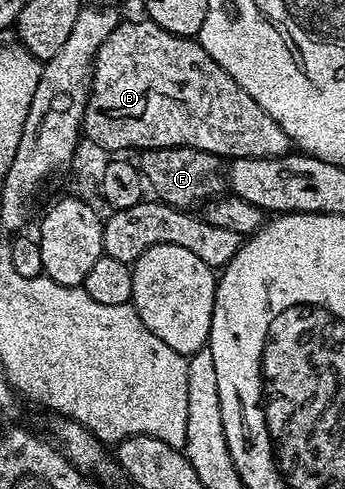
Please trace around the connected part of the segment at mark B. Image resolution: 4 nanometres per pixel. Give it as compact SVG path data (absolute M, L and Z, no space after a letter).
M149 18L141 19L130 20L127 24L126 21L119 22L116 30L112 30L108 42L104 42L104 46L100 46L100 50L96 54L94 76L90 79L90 97L86 103L84 118L82 119L85 139L90 139L96 147L110 152L106 154L122 154L125 153L122 152L125 148L138 148L137 150L148 148L194 148L197 152L207 156L221 156L236 161L240 158L285 156L291 151L292 145L288 134L284 134L284 130L280 130L280 126L276 126L276 118L269 116L256 102L256 98L252 98L252 94L248 94L248 90L244 90L244 86L240 86L240 82L236 82L236 78L232 78L232 74L228 74L204 51L197 39L188 36L177 36L168 30L164 30Z

